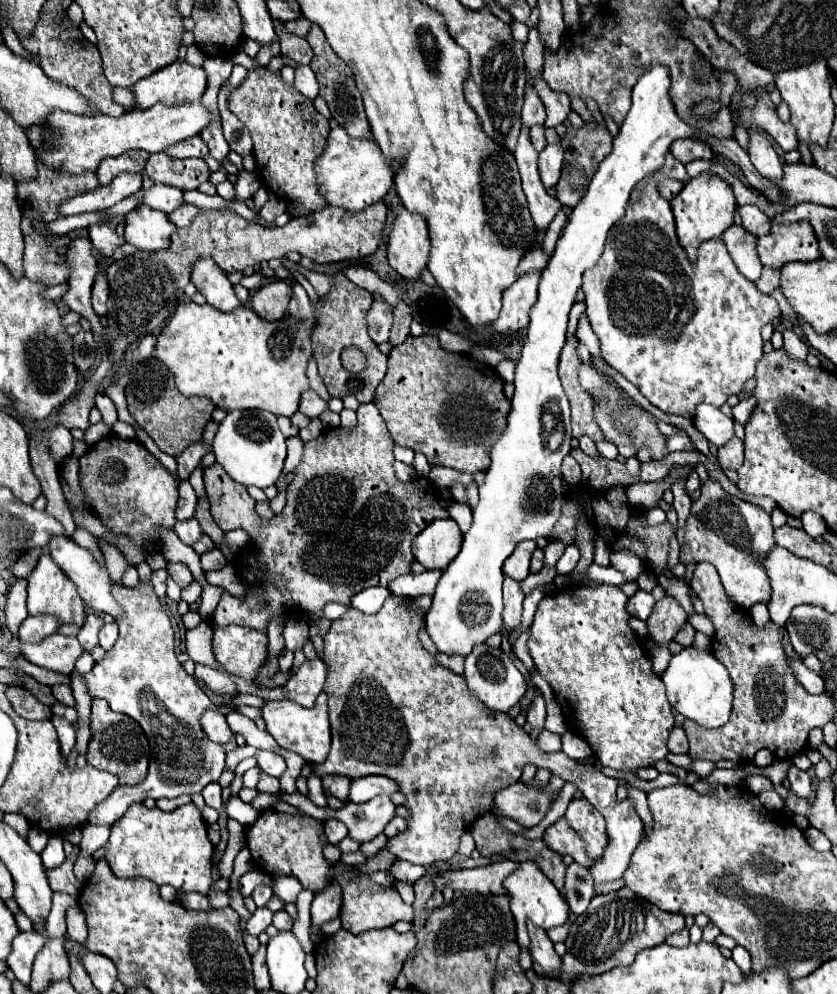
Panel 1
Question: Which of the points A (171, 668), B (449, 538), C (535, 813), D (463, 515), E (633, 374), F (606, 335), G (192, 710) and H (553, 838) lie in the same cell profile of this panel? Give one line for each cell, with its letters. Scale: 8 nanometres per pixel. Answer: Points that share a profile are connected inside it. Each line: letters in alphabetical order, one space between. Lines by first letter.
A G
B
C
D
E F
H

